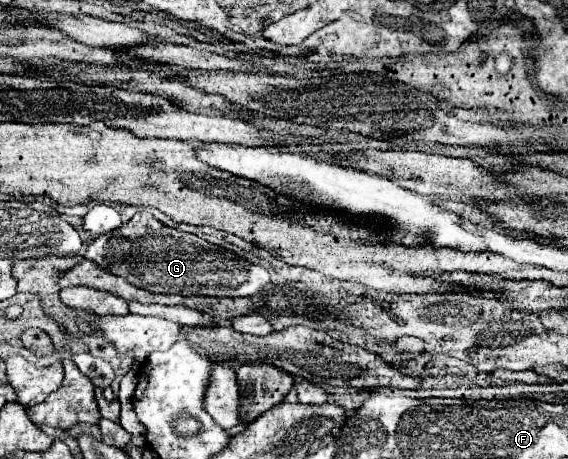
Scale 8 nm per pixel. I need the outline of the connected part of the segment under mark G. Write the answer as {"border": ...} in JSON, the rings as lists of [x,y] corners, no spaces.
{"border":[[[97,203],[85,215],[83,229],[97,237],[87,247],[85,259],[151,293],[175,293],[183,297],[249,297],[259,293],[269,283],[269,271],[265,267],[253,265],[197,235],[165,227],[145,211],[121,225],[121,217],[111,205]]]}

